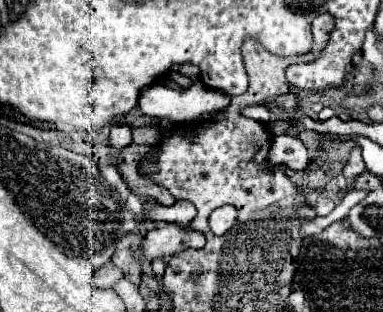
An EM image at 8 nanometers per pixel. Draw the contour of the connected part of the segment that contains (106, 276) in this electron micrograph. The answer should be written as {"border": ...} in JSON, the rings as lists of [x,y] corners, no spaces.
{"border":[[[108,263],[108,267],[100,267],[94,271],[94,277],[92,277],[92,283],[98,287],[98,289],[110,289],[114,287],[120,279],[124,277],[124,273],[114,267],[112,263]]]}

